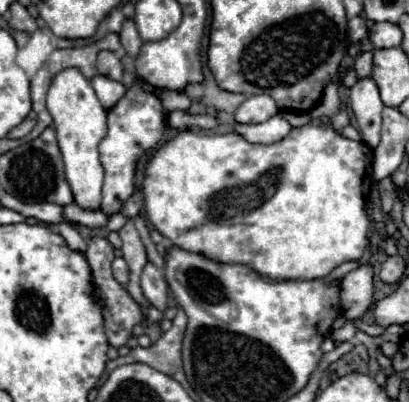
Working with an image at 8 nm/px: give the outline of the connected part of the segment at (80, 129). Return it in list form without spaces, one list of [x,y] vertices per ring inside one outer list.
[[[64,69],[60,71],[50,89],[48,89],[48,111],[54,119],[54,129],[58,137],[58,145],[64,157],[64,171],[66,181],[72,189],[74,203],[82,209],[96,211],[100,209],[102,201],[102,183],[104,183],[104,167],[100,163],[98,143],[106,133],[106,111],[100,105],[92,83],[78,71],[78,69]]]

